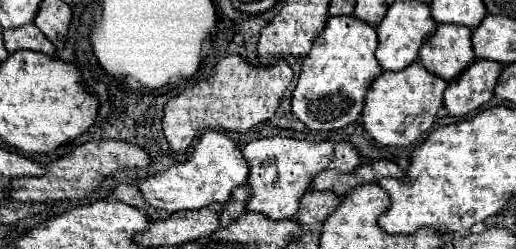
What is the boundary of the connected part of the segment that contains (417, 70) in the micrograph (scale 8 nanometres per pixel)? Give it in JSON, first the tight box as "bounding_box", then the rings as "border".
{"bounding_box":[363,61,447,147],"border":[[[419,61],[411,63],[401,71],[383,71],[369,87],[363,107],[363,125],[369,135],[381,145],[409,147],[425,137],[431,131],[437,113],[443,113],[443,93],[447,81],[437,75],[431,75]]]}

